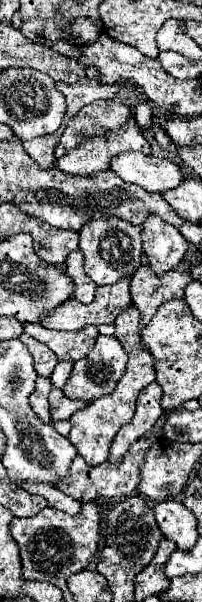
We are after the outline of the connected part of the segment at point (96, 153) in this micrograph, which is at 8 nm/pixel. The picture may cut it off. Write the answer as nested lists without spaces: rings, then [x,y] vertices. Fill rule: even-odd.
[[[129,121],[127,127],[107,133],[105,137],[93,137],[65,157],[57,159],[55,165],[69,175],[91,177],[99,171],[111,169],[111,157],[125,151],[141,151],[145,155],[151,155],[151,145],[135,127],[135,121]]]

